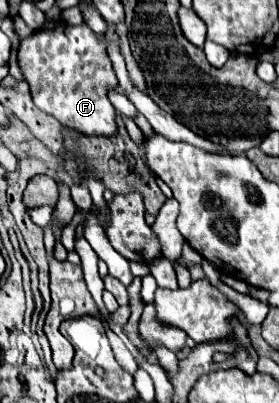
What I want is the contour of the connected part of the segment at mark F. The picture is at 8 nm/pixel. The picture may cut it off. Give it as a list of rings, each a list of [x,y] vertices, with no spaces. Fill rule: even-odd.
[[[60,21],[54,31],[36,31],[20,43],[18,65],[30,83],[34,105],[56,117],[64,127],[82,135],[116,133],[114,107],[108,99],[108,89],[116,87],[118,81],[106,55],[106,45],[88,29],[86,23],[72,27]]]

